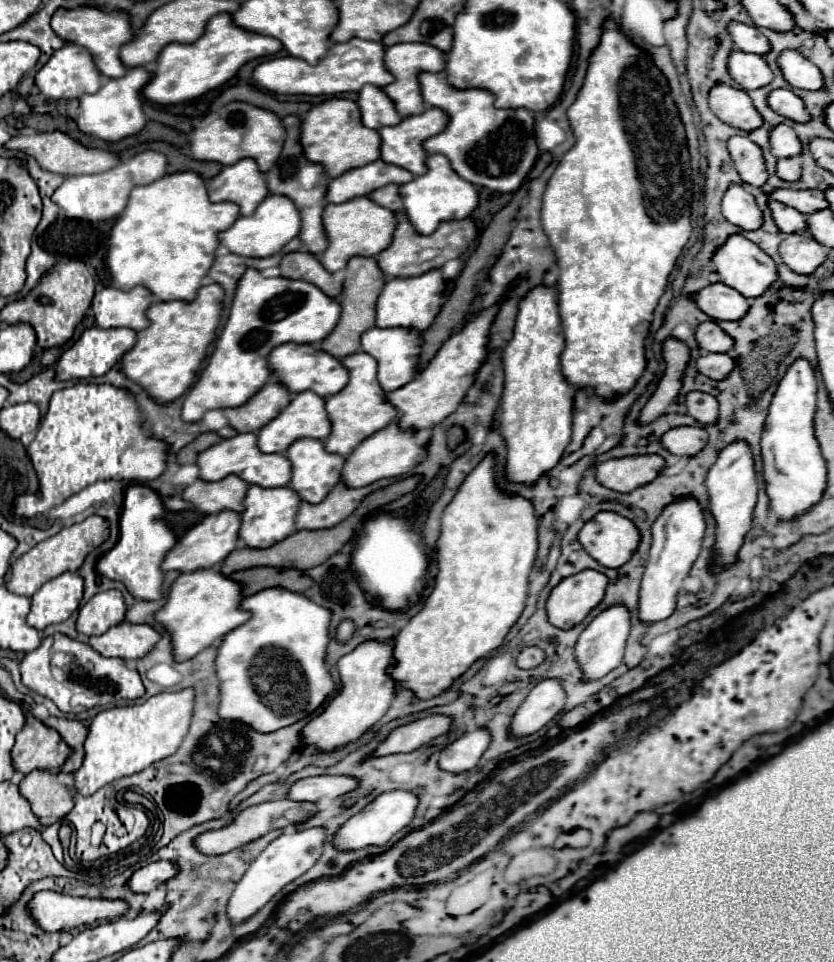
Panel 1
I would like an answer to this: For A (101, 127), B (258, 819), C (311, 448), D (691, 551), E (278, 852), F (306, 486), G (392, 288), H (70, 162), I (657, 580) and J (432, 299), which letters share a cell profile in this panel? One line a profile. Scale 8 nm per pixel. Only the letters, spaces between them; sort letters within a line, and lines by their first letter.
A
B
C F
D I
E
G J
H

